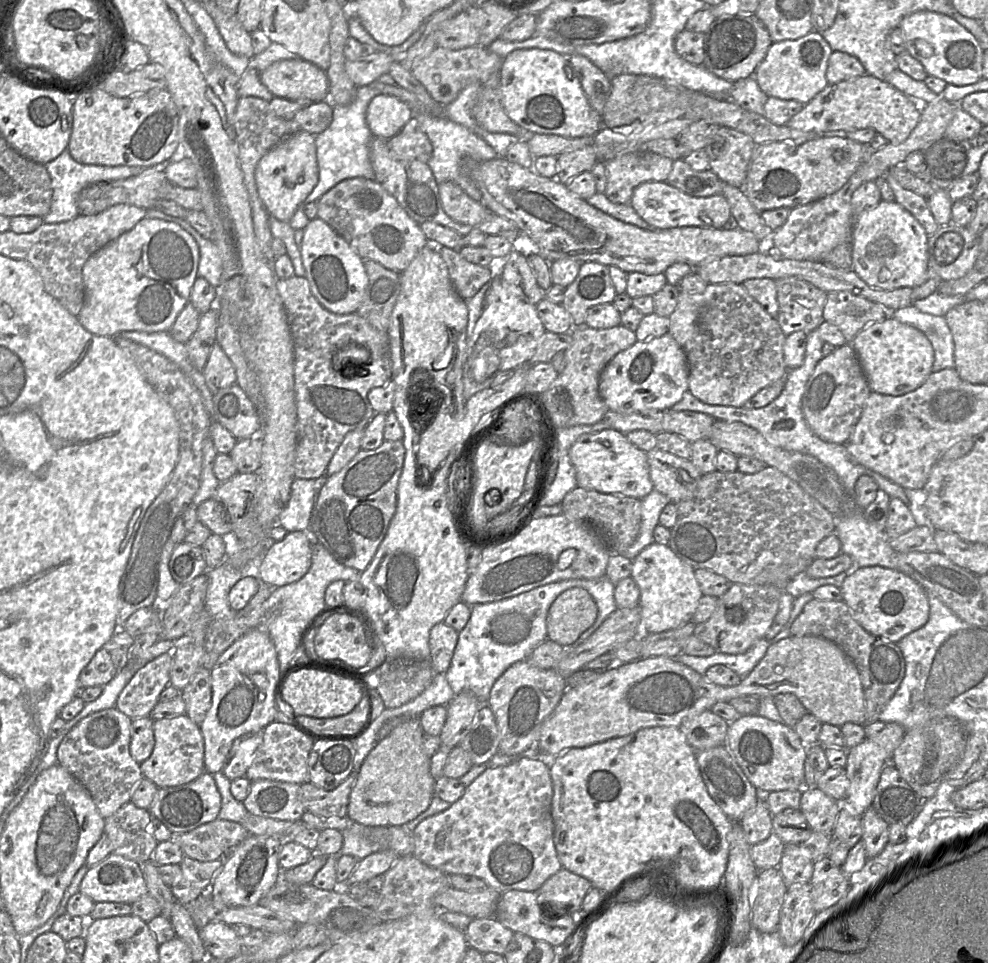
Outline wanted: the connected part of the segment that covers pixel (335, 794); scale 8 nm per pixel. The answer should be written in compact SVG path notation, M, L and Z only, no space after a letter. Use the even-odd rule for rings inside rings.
M359 771L351 774L335 789L324 790L306 782L300 785L300 800L305 808L322 818L345 817L348 812L348 802Z

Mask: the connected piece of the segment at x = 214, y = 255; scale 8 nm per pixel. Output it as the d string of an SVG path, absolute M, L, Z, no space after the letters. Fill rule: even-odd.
M155 208L146 209L145 218L171 221L187 231L195 239L199 247L200 259L197 276L206 279L214 287L219 285L222 273L222 261L218 248L210 239L204 238L185 219L165 214Z

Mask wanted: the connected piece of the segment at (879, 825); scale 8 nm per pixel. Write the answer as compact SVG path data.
M870 807L861 817L866 860L877 856L889 841L889 825Z

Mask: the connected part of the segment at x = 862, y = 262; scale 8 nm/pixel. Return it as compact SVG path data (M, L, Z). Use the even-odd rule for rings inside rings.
M881 200L875 207L863 211L855 218L852 229L852 269L866 284L873 288L891 291L899 288L913 288L918 286L923 282L928 271L928 237L929 235L921 223L900 204L896 201L888 202Z

